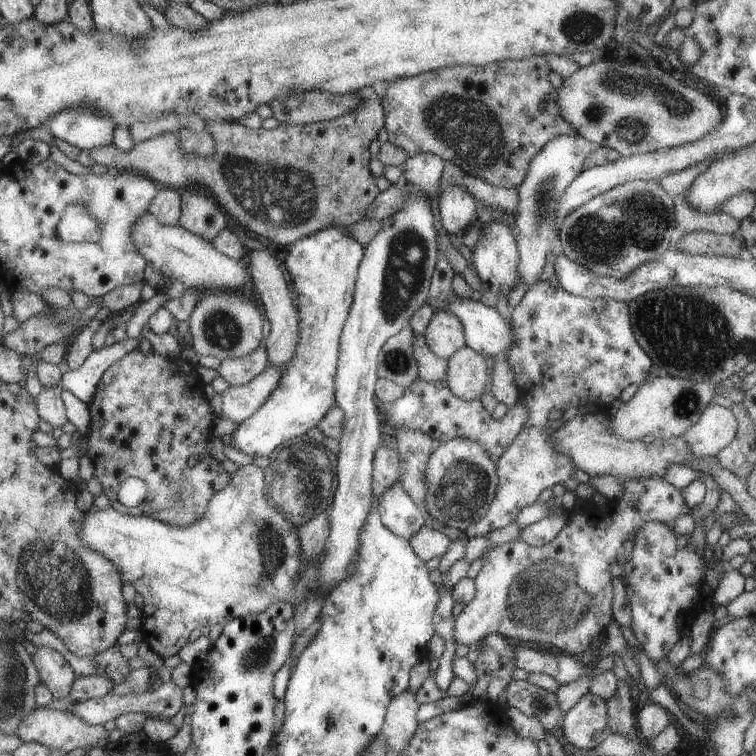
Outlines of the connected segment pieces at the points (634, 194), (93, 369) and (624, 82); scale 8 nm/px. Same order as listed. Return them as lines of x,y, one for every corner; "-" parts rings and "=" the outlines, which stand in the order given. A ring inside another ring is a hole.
634,179
616,185
575,208
560,224
563,253
596,274
625,279
638,267
660,258
670,244
672,198
658,181
=
124,339
116,341
112,346
93,350
82,366
77,369
64,370
60,382
57,384
58,391
70,391
78,400
87,405
94,398
100,379
113,362
120,360
131,350
138,348
140,339
=
611,55
594,59
590,65
579,67
557,89
557,103
561,115
578,135
591,143
599,144
600,147
613,148
624,157
697,142
724,122
722,110
704,94
703,88
684,86
682,82
676,82
670,71
664,72
657,62
635,57
620,62

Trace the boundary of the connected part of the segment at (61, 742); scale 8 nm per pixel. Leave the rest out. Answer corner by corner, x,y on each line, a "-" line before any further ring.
40,706
32,715
25,718
25,722
22,724
18,734
26,743
39,742
45,744
50,750
58,749
64,751
66,754
78,747
104,748
105,745
109,745
109,732
104,725
89,725
78,715
74,715
68,711
59,711

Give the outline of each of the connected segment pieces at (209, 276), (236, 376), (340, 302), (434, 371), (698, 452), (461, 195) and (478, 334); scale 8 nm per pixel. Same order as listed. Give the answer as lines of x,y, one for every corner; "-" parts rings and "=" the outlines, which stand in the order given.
147,212
144,218
137,220
132,225
133,243
140,249
142,256
147,260
146,280
156,292
164,292
169,298
180,297
185,290
202,286
202,293
208,290
236,291
254,294
252,274
248,274
249,264
247,259
234,259
218,252
211,242
204,240
201,236
195,235
192,231
187,231
180,225
163,225
151,212
=
264,341
260,347
247,355
235,359
224,359
217,371
230,387
249,383
268,366
269,356
266,356
266,349
=
336,224
298,239
289,247
282,249
280,254
281,263
285,266
284,270
290,275
292,286
296,291
293,301
299,314
299,337
294,356
287,362
286,369
282,370
273,394
232,433
231,446
255,458
262,455
270,456
282,442
306,435
310,429
317,427
318,423
336,406
336,376
341,334
345,320
349,316
349,310
352,308
353,294
356,291
358,271
364,258
365,247
349,235
346,227
=
415,335
414,348
419,364
420,374
418,378
422,381
433,382
434,384
446,384
448,360
436,356
430,350
426,337
424,335
=
710,405
683,437
696,457
716,457
737,436
737,417
733,409
=
464,185
446,187
439,194
437,206
443,232
456,234
474,222
476,199
=
453,292
442,311
455,314
462,321
465,325
465,346
482,353
482,356
501,358
516,343
512,321
508,324
496,308
480,300
460,298

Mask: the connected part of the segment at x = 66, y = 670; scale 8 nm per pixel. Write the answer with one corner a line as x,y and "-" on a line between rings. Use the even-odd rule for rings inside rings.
39,647
33,657
53,698
68,698
77,676
66,657
50,647

